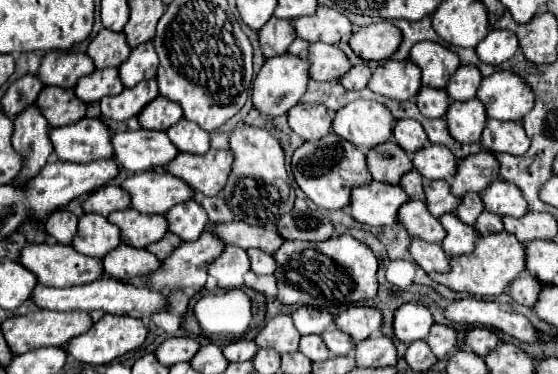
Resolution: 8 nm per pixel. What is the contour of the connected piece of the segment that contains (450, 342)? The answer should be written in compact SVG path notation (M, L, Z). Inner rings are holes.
M434 324L426 336L426 344L436 358L446 358L456 348L456 330L444 324Z

